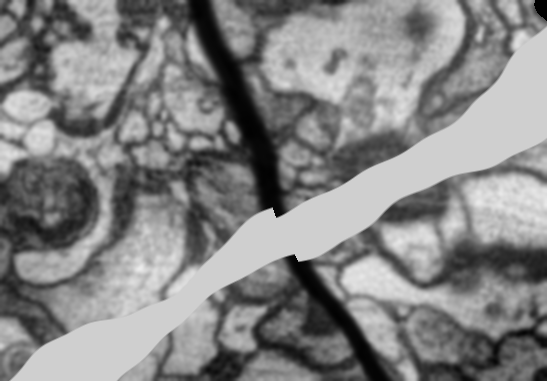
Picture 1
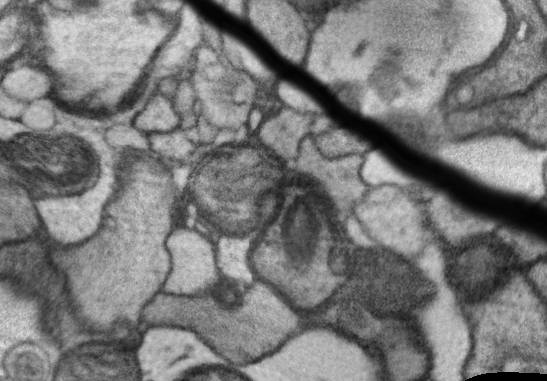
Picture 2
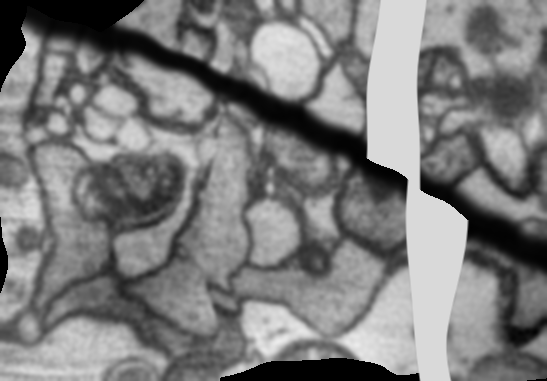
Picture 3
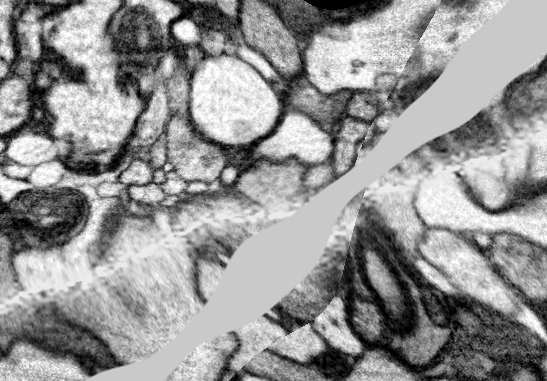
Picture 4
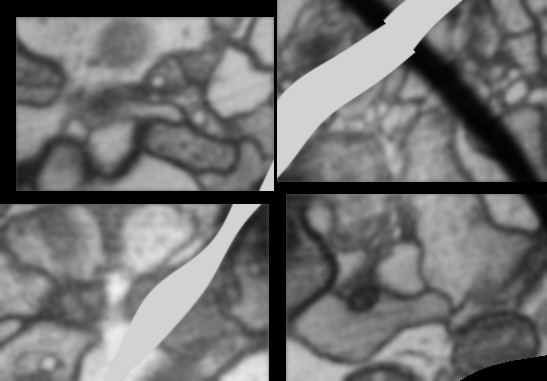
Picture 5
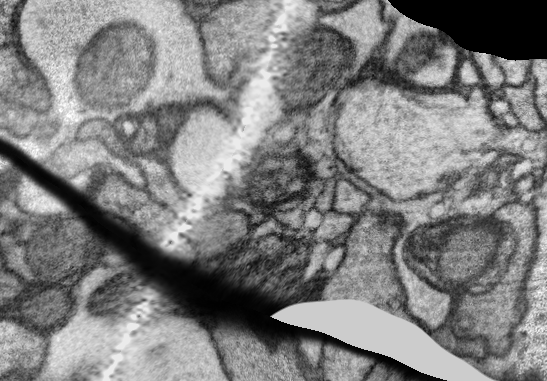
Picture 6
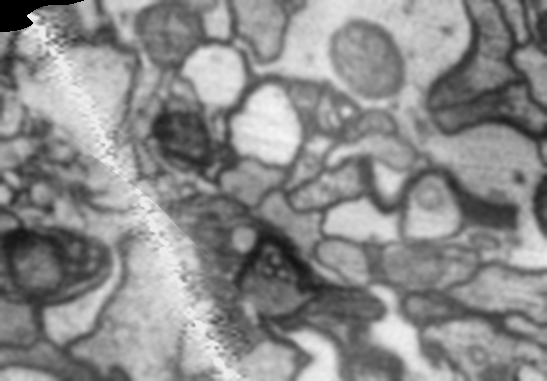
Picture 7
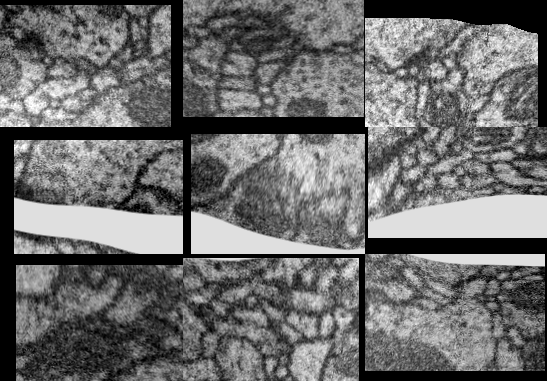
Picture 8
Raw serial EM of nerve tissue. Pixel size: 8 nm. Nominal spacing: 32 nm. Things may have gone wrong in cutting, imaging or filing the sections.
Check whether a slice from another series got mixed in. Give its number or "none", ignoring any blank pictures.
8

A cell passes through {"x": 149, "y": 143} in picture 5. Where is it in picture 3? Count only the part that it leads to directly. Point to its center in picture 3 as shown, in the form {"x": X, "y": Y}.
{"x": 449, "y": 158}

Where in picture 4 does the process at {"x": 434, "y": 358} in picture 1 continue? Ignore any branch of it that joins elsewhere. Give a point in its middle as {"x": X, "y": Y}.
{"x": 530, "y": 271}

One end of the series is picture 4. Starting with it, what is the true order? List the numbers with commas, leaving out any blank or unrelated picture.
4, 1, 2, 3, 5, 7, 6

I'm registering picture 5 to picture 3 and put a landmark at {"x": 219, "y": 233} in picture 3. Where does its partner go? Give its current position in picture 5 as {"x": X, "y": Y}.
{"x": 446, "y": 258}

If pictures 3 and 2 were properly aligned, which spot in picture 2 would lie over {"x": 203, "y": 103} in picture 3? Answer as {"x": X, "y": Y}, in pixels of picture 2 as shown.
{"x": 121, "y": 87}

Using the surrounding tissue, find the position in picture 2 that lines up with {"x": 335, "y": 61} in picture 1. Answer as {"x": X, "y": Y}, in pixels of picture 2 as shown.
{"x": 361, "y": 49}

